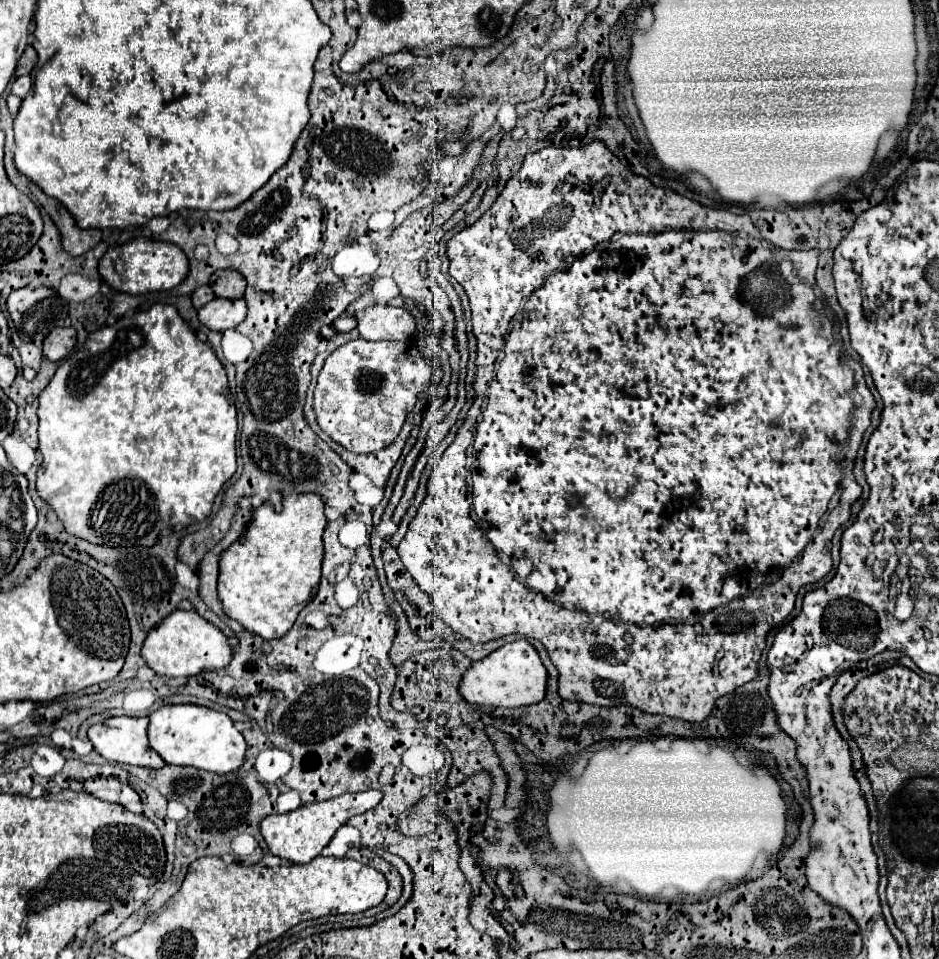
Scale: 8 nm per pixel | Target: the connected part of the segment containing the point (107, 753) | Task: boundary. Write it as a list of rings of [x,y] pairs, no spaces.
[[[111,717],[103,723],[97,723],[89,729],[89,739],[95,747],[95,751],[105,757],[107,761],[121,763],[121,765],[137,765],[137,767],[149,767],[149,769],[163,769],[165,761],[151,749],[147,741],[147,717]]]

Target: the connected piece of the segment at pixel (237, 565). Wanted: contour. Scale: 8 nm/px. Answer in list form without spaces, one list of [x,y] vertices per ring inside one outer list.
[[[317,493],[287,495],[277,511],[271,503],[263,503],[253,509],[253,519],[247,525],[243,537],[231,545],[219,559],[219,599],[223,611],[249,631],[263,639],[283,637],[295,623],[297,613],[315,597],[323,563],[323,531],[327,525],[323,513],[323,501]]]

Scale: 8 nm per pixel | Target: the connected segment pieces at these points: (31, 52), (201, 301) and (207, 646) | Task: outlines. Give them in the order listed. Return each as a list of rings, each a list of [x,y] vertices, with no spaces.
[[[29,45],[29,47],[25,49],[25,53],[21,55],[19,63],[17,63],[17,71],[15,71],[15,75],[17,75],[17,77],[19,77],[19,75],[29,75],[31,69],[35,67],[35,63],[37,63],[37,51]]]
[[[203,285],[203,287],[195,289],[195,293],[191,295],[191,299],[193,299],[193,307],[195,307],[195,309],[201,309],[201,307],[207,305],[209,301],[213,301],[215,295],[213,295],[213,291],[211,291],[209,285]]]
[[[175,611],[147,635],[141,655],[157,675],[193,677],[203,671],[219,671],[221,667],[227,667],[233,649],[227,643],[227,637],[197,611]]]

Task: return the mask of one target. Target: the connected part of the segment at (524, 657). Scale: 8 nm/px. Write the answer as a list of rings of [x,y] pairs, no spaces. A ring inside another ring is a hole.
[[[521,639],[507,643],[487,655],[481,661],[475,661],[463,675],[459,691],[463,699],[471,705],[489,705],[489,707],[523,707],[533,705],[545,699],[547,693],[547,669],[539,659],[537,649]]]

